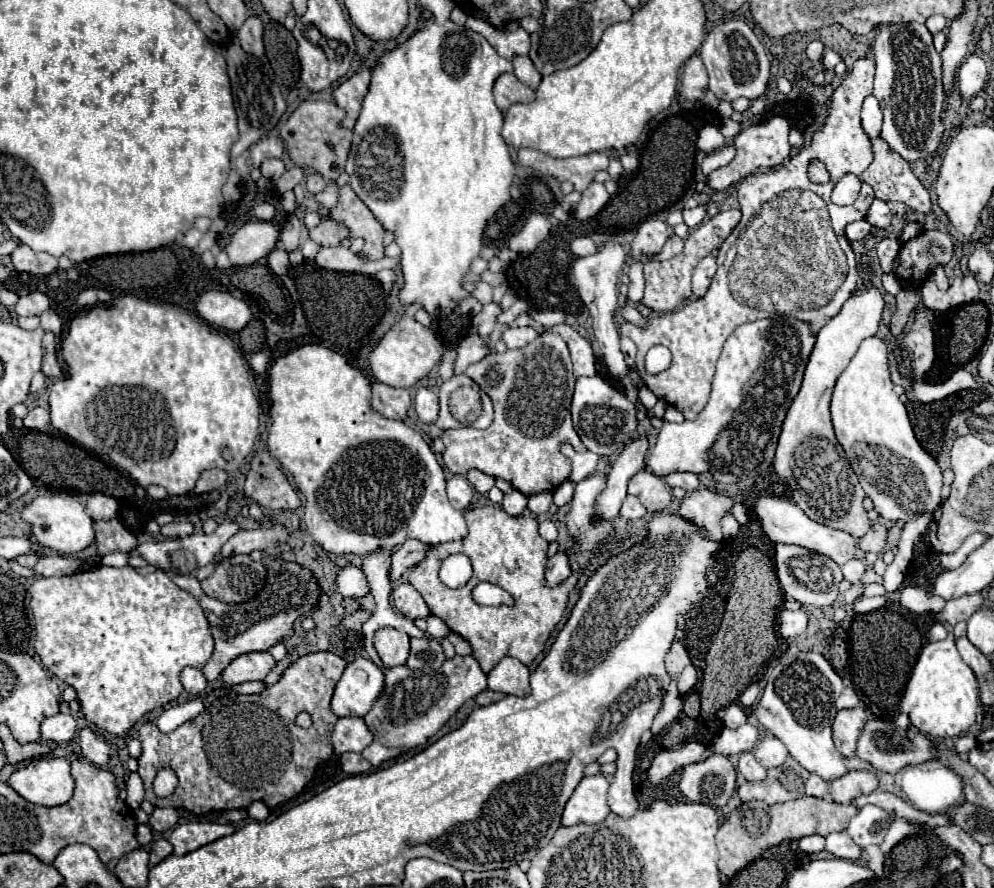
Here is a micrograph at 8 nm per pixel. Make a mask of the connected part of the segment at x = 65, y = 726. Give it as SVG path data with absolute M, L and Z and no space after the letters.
M57 713L47 717L41 723L41 737L45 741L71 741L75 737L75 719L73 715Z

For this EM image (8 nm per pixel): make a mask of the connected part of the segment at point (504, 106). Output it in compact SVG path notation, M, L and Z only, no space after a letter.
M503 73L493 87L495 103L501 111L507 111L513 103L529 103L535 97L535 91L523 85L513 73Z

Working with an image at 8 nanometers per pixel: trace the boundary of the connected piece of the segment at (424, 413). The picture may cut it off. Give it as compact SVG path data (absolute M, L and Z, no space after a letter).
M419 387L415 393L415 411L423 423L435 423L437 419L437 393L429 387Z

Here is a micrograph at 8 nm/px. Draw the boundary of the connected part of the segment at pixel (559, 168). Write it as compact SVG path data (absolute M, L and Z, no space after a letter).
M519 149L519 161L559 181L571 181L575 189L577 189L577 183L589 183L591 177L595 177L595 173L605 171L609 165L609 157L605 153L589 153L581 157L553 159L533 149Z

